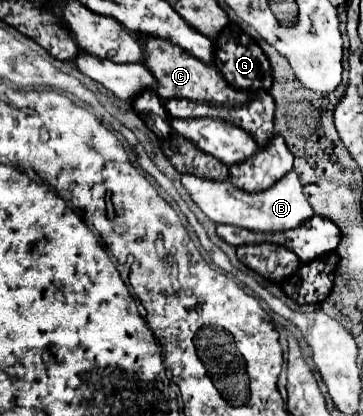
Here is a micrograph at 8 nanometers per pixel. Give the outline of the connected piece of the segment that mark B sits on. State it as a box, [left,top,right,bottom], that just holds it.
[182,171,314,233]

